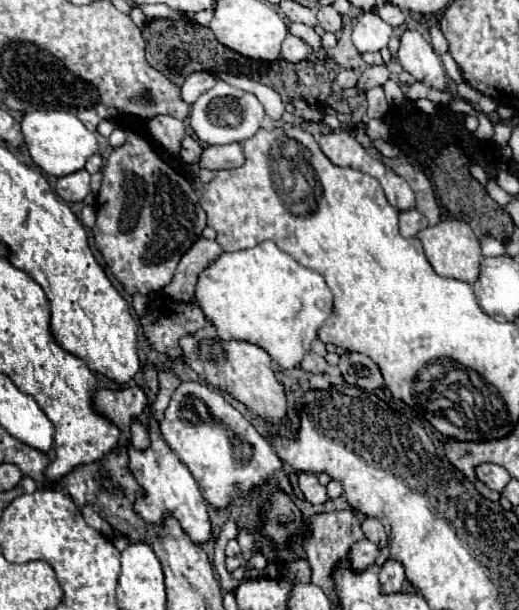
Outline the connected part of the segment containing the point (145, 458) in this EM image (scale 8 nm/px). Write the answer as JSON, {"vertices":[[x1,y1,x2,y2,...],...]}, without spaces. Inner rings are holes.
{"vertices":[[150,430,150,446,144,450,128,448,130,456,130,472,134,474,136,482,146,492,144,498,136,500,134,510,152,524,158,524,164,512,170,512,174,518,180,520,182,530,192,538,192,542,206,542,210,538,210,520,208,520,208,506,200,494,200,488,188,468,180,462,180,458,170,450,170,446,162,440,158,430]]}

